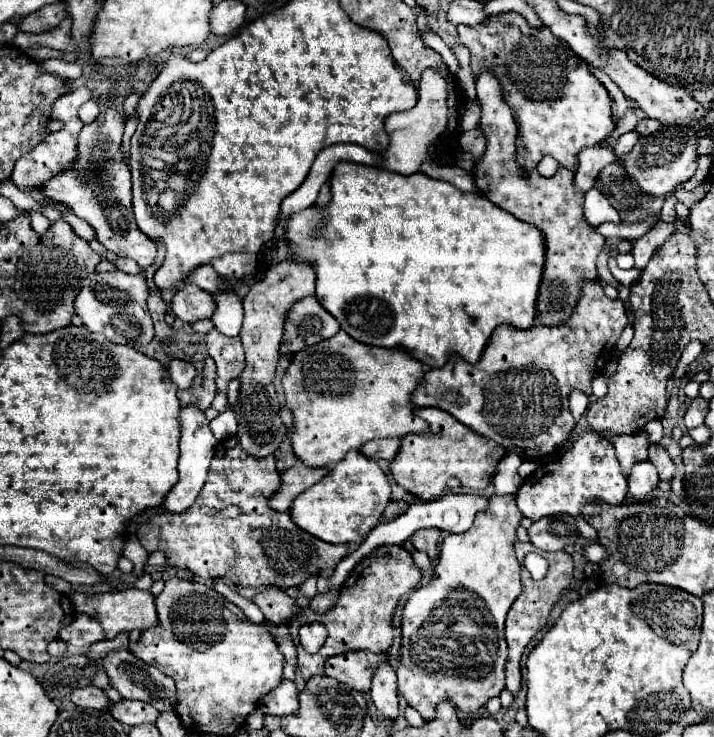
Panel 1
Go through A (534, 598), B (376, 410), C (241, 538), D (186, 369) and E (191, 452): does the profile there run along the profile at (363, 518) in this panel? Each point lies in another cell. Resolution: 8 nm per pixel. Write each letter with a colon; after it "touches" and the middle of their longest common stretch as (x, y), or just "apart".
A: apart
B: touches (343, 457)
C: touches (314, 534)
D: apart
E: apart

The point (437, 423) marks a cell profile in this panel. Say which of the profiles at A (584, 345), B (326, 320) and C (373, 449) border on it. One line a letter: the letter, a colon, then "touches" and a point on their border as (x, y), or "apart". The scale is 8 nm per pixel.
A: touches (465, 424)
B: apart
C: touches (397, 451)

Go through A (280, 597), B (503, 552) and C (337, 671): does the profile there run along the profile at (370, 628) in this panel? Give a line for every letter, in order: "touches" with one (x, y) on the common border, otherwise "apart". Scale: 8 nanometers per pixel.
A: touches (292, 617)
B: touches (412, 592)
C: touches (350, 650)

